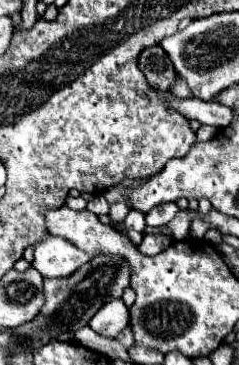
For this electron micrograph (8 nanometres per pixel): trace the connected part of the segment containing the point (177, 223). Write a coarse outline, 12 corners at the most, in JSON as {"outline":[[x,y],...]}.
{"outline":[[195,211],[178,213],[168,224],[174,240],[189,236],[191,218]]}

